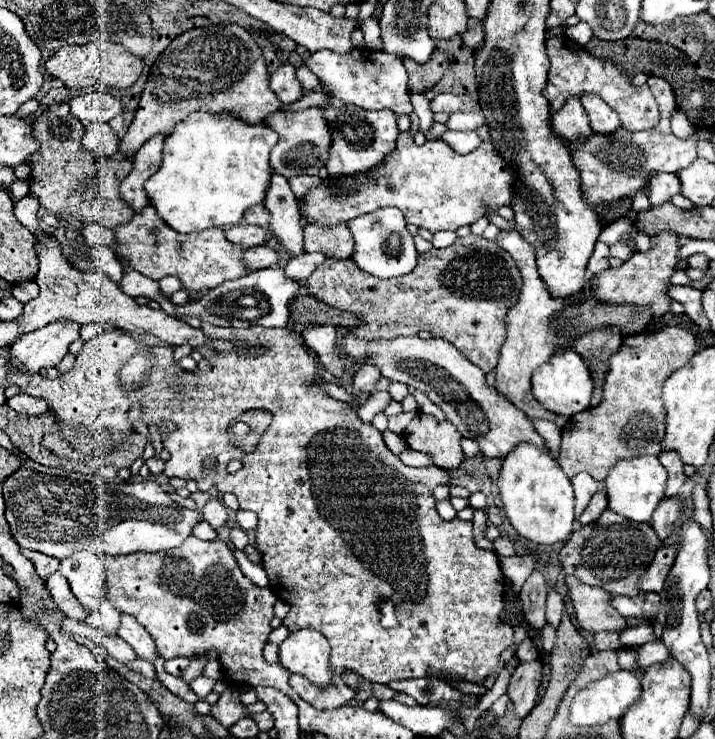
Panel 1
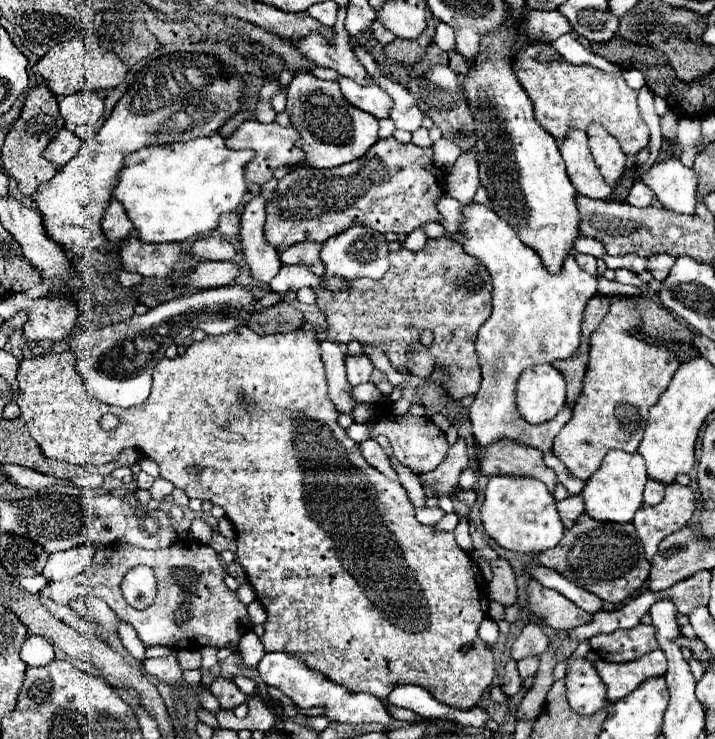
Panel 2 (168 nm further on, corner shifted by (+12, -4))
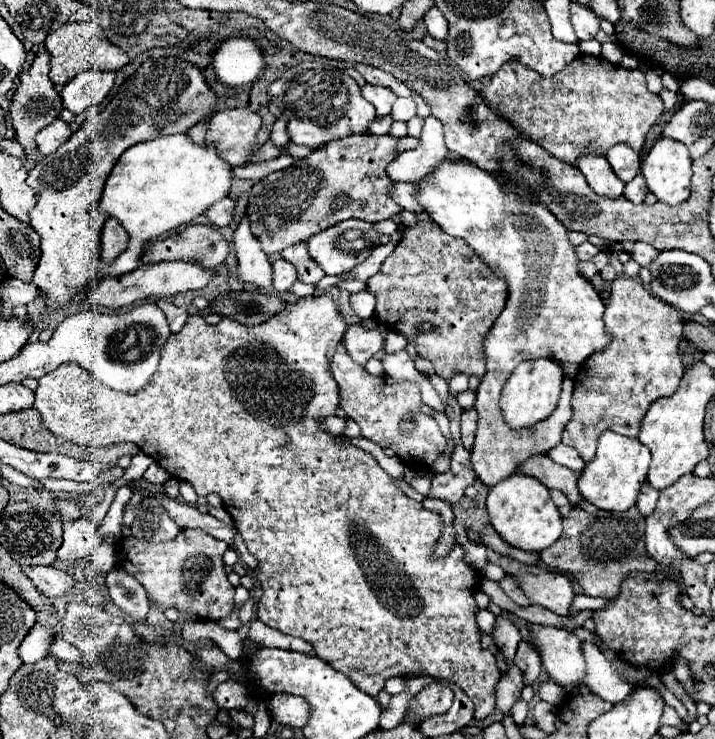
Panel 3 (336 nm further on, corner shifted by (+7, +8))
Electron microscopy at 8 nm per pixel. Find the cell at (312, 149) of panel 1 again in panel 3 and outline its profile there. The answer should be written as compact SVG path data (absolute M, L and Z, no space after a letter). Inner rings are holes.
M247 108L221 110L209 116L205 142L217 144L217 152L227 164L247 164L247 156L259 148L255 140L261 126L259 114Z

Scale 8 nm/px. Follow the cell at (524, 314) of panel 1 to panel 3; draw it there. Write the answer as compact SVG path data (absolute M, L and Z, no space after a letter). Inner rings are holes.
M447 160L435 166L435 172L415 182L417 192L415 198L423 206L423 210L431 216L433 222L437 222L447 234L455 238L463 238L467 244L475 248L475 252L493 268L497 274L505 276L509 286L509 298L507 306L501 312L501 316L495 320L491 332L485 336L485 354L487 354L487 372L481 378L481 384L477 388L477 412L479 412L479 426L475 444L471 450L471 462L477 478L487 486L495 486L501 480L513 476L519 472L525 458L535 454L547 454L551 448L555 448L561 442L561 434L565 430L565 424L571 420L571 398L574 390L572 379L565 378L559 406L555 412L543 420L537 422L533 428L519 428L513 430L505 424L499 408L499 398L505 380L513 372L517 364L523 360L533 358L555 358L559 362L573 362L583 364L593 352L599 352L609 346L611 334L607 332L603 324L603 312L605 304L597 290L591 286L587 278L579 274L579 258L575 254L575 248L569 244L567 228L537 200L533 198L521 198L513 190L507 190L501 182L497 182L489 172L477 168L475 164L469 164L465 160Z

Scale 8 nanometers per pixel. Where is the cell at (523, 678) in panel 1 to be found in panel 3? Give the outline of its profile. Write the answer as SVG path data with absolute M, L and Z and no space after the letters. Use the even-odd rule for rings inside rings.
M497 616L495 628L493 628L493 640L499 646L499 650L503 652L503 656L507 660L513 660L515 652L517 652L517 644L521 642L521 634L509 618Z

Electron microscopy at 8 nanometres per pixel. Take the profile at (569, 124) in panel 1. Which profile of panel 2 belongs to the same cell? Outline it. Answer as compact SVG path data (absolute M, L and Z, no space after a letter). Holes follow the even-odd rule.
M572 128L572 132L564 136L560 144L560 152L566 162L568 176L580 194L588 198L600 198L600 200L606 200L610 196L612 190L594 164L584 130Z

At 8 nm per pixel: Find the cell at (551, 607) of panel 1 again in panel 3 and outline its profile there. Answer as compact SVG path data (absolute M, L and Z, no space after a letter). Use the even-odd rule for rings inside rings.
M523 640L517 648L517 654L515 654L515 664L519 666L519 670L523 672L523 684L525 686L531 686L537 678L539 678L539 672L541 672L541 658L539 654L535 652L533 644Z

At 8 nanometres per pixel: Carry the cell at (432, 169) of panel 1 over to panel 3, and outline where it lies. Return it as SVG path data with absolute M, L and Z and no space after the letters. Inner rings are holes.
M357 134L341 138L257 182L249 196L247 216L251 232L261 242L261 248L273 256L349 218L379 222L397 216L401 208L389 196L389 186L393 182L385 174L387 164L395 160L395 144L397 138L387 134Z

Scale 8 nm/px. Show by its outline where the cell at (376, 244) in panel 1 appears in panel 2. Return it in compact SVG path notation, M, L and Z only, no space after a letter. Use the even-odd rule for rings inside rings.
M352 224L340 236L332 236L330 240L324 242L324 248L320 252L322 262L326 264L326 276L342 276L348 280L354 278L372 278L380 280L388 272L388 242L384 240L382 234L372 232L370 228L362 224Z

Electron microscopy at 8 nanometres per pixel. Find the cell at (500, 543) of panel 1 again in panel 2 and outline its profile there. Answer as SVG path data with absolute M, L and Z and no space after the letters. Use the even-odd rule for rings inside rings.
M496 558L490 562L494 578L488 584L490 600L498 600L504 606L510 606L516 600L516 584L514 584L514 570L510 568L508 560Z

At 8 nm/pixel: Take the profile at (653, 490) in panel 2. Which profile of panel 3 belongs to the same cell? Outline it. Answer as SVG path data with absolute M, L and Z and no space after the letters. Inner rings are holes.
M643 484L643 486L641 486L641 494L637 496L637 502L635 502L637 510L641 510L641 516L647 518L647 516L655 510L657 496L659 496L659 492L653 490L649 484Z

